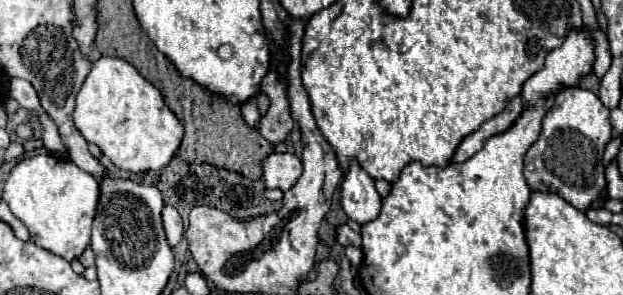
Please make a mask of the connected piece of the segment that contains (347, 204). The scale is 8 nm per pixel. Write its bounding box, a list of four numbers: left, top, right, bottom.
[341,162,383,226]

